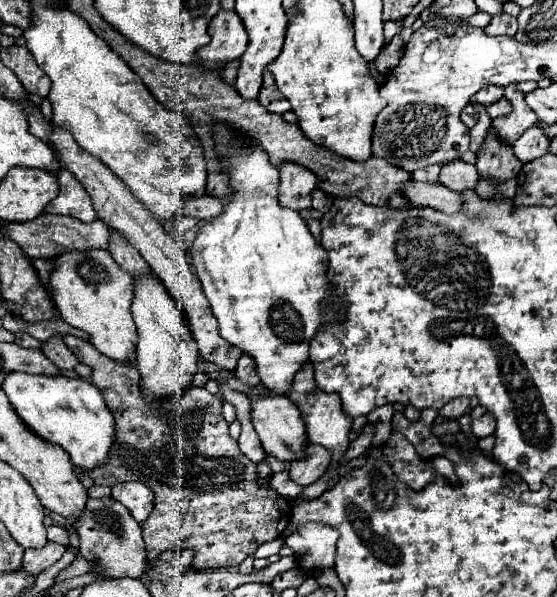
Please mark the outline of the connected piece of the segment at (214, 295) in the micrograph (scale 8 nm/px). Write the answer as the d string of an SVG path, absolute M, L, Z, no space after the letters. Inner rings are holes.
M218 128L214 132L218 132L218 152L222 152L222 166L230 176L234 194L224 206L224 212L214 220L208 220L200 228L190 250L192 266L202 282L204 296L208 298L210 308L218 320L220 336L228 344L238 346L244 354L254 358L256 372L264 388L284 396L290 392L296 372L300 372L308 362L310 340L326 324L326 300L336 294L334 286L326 280L328 254L308 232L306 222L300 218L300 214L278 204L276 194L280 176L270 160L266 160L266 152L234 144L234 138L226 136L226 128Z

